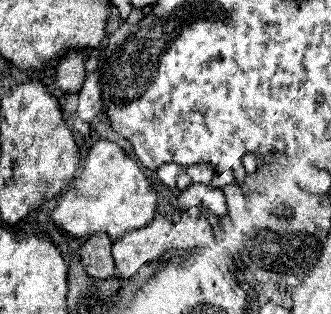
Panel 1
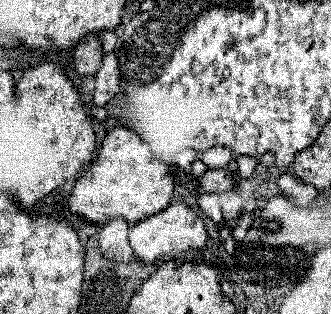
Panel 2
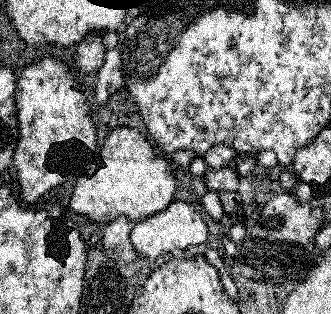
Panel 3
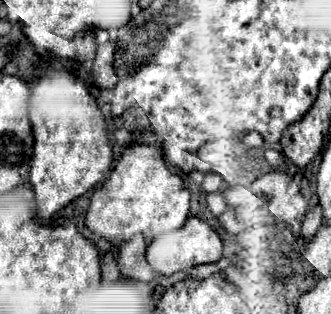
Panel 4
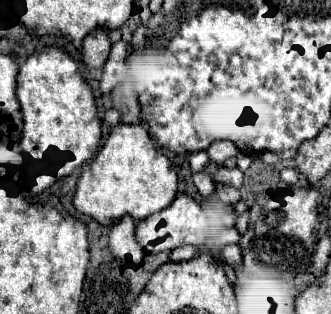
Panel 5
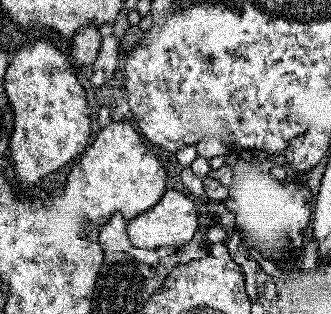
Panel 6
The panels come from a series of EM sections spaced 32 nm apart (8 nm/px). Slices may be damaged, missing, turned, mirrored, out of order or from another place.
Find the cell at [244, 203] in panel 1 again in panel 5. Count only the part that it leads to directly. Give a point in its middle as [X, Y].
[226, 194]

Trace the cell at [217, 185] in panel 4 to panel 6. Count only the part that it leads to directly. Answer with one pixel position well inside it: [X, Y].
[186, 157]

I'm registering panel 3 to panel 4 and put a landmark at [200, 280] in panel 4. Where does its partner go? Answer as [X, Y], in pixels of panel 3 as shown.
[186, 261]

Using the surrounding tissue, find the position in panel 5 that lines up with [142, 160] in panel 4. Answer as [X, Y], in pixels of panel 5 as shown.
[129, 141]

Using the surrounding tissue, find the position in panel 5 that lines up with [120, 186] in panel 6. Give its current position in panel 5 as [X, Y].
[132, 187]

